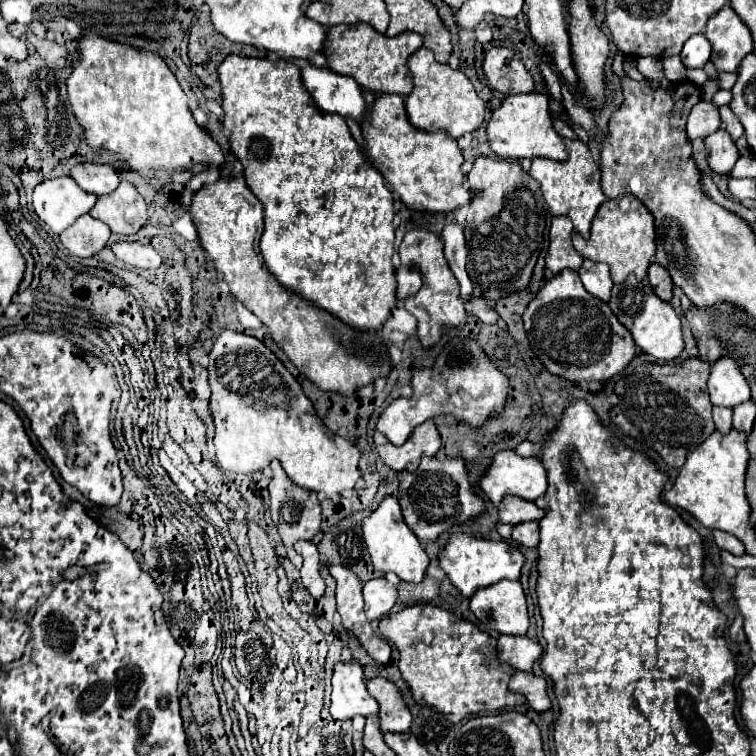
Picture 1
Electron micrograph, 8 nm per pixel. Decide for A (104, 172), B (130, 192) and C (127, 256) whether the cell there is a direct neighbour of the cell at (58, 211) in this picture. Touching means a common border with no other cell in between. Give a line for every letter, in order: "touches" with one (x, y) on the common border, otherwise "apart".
A: touches (82, 187)
B: touches (94, 205)
C: apart

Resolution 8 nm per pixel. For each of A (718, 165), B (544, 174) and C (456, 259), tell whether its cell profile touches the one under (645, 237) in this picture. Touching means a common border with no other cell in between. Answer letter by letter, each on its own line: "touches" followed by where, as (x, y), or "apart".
A: apart
B: touches (590, 224)
C: apart

